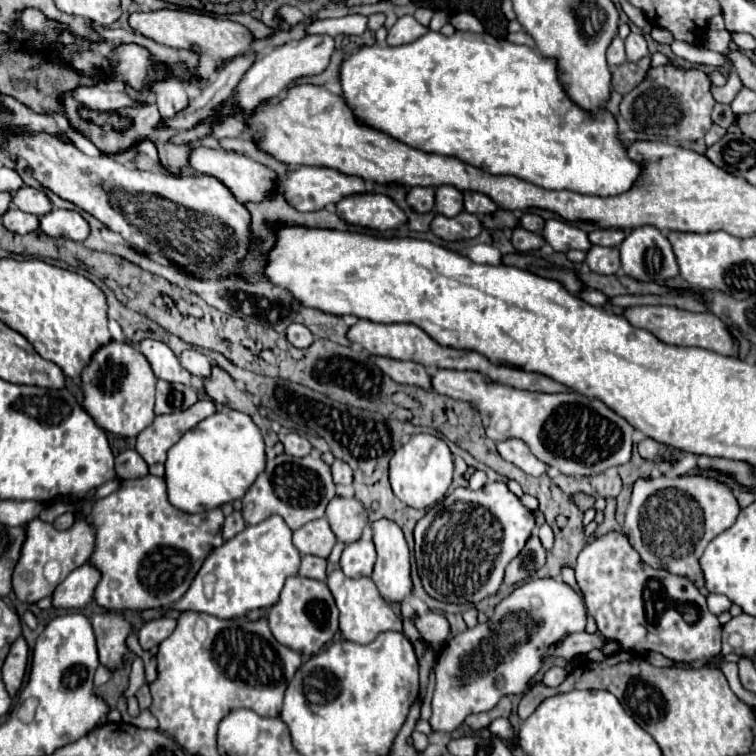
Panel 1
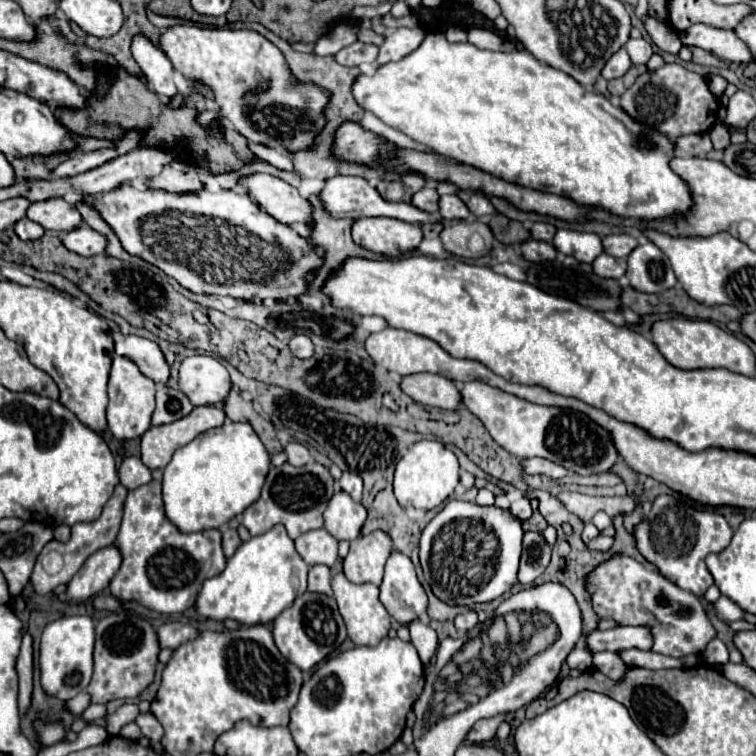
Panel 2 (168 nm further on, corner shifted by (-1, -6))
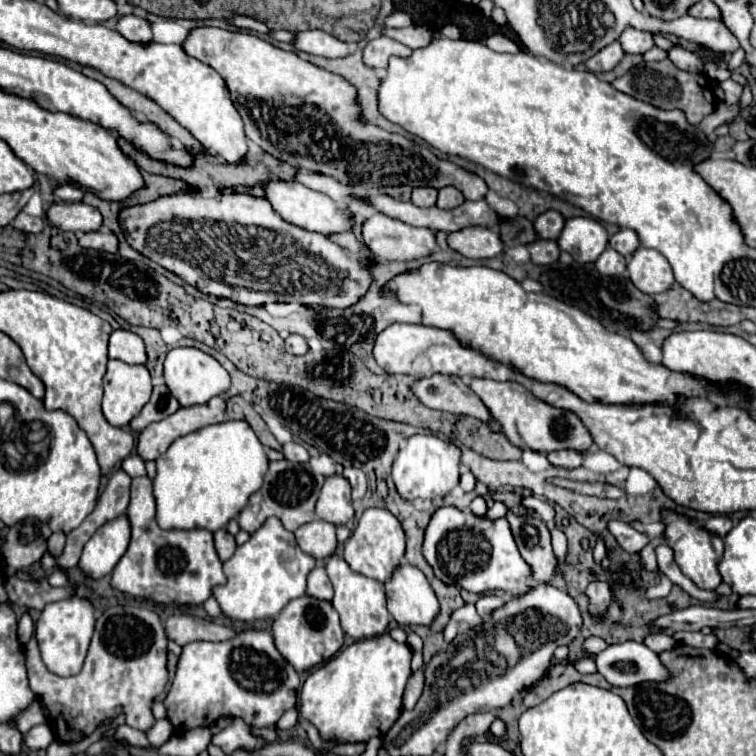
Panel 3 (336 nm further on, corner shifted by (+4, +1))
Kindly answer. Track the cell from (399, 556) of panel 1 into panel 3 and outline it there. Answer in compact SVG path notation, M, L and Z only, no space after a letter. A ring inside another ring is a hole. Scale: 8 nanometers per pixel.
M400 564L392 580L384 584L388 610L402 626L432 626L440 604L430 582L412 564Z

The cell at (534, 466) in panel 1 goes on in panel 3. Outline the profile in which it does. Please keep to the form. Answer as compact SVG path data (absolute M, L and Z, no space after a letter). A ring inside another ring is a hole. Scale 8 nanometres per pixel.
M558 450L558 452L550 452L548 460L554 466L562 466L562 468L578 468L584 462L584 454L578 450Z

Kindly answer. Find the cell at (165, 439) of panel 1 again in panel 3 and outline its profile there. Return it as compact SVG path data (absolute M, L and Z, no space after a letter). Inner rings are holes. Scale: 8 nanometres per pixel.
M216 396L202 406L180 408L172 416L146 426L138 438L138 456L142 460L156 460L168 446L194 430L226 420L226 400Z

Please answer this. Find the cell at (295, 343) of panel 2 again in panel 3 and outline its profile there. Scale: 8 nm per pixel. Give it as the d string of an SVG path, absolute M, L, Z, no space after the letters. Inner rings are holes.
M290 334L290 336L286 338L286 350L288 350L290 354L306 354L306 352L308 352L308 344L306 344L306 340L304 340L302 336Z

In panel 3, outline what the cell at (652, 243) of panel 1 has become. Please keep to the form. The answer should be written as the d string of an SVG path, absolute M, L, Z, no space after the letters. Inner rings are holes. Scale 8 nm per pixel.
M640 246L628 260L628 274L632 284L646 294L658 294L674 286L670 262L658 250L644 246Z

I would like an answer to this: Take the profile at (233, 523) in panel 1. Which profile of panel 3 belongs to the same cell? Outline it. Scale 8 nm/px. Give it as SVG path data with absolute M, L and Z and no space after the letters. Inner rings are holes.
M218 530L214 532L214 544L216 544L216 552L220 556L222 562L226 562L228 558L232 558L232 554L236 552L236 542L234 542L234 536L228 534L228 530Z

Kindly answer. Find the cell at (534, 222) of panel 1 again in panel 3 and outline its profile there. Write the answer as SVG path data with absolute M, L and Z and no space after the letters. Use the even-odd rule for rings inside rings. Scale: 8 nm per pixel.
M548 210L548 212L544 212L544 214L540 214L540 216L536 218L534 228L536 228L536 232L538 232L540 238L558 240L564 224L566 224L566 218L564 218L560 212Z

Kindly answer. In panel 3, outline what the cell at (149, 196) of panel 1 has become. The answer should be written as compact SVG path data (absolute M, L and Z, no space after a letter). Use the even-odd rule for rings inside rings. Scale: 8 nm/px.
M200 194L162 196L148 204L124 208L120 212L120 226L128 244L140 254L178 274L204 294L228 298L244 306L298 302L304 306L328 306L344 310L362 300L372 286L372 276L366 262L352 260L324 234L308 232L286 222L266 198L254 198L250 194L222 194L220 198L204 198Z

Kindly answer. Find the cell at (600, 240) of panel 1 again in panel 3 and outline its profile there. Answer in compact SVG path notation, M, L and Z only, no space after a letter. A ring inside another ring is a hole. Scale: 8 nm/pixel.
M622 228L618 234L610 236L610 248L614 248L616 252L620 252L626 260L636 252L636 248L640 246L640 240L636 236L634 230Z

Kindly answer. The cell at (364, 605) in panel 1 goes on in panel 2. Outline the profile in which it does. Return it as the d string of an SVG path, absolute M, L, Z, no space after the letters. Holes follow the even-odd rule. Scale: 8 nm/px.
M337 573L331 581L333 585L333 597L339 603L339 613L347 625L347 637L355 645L365 645L365 647L375 647L383 637L387 637L391 629L391 619L383 603L379 601L379 589L375 585L355 585L351 583L343 573Z

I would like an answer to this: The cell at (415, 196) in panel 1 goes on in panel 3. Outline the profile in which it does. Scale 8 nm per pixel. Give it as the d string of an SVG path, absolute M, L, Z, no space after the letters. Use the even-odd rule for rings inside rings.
M414 188L412 204L420 206L420 208L430 208L436 204L436 196L438 196L438 190L434 190L434 188Z

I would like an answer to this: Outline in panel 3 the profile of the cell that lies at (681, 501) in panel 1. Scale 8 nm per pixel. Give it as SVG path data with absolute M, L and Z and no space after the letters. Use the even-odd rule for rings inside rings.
M666 512L664 524L666 524L664 538L666 538L668 546L674 550L674 558L678 562L682 574L686 574L700 588L706 588L706 590L718 588L722 584L722 576L718 572L718 562L720 562L720 558L724 554L722 538L704 532L692 520L688 520L686 516L680 516L676 512Z

